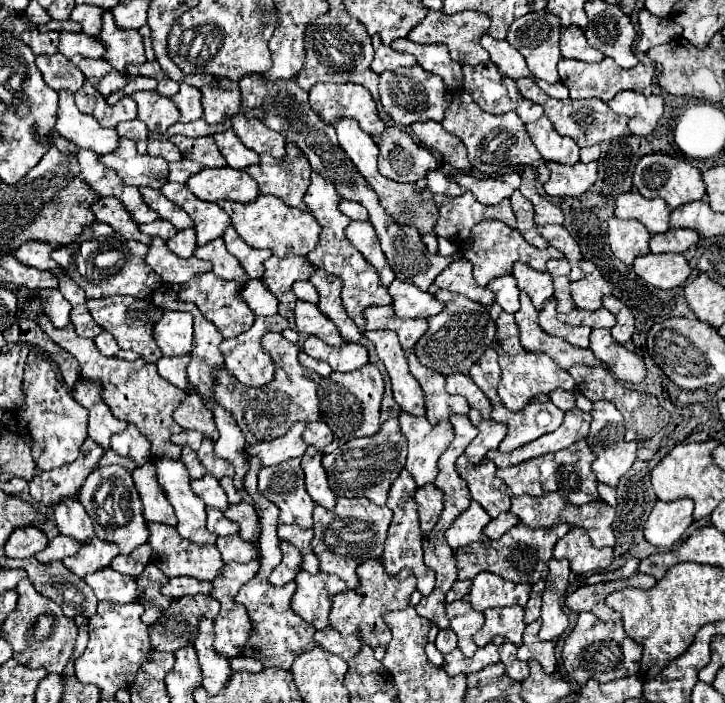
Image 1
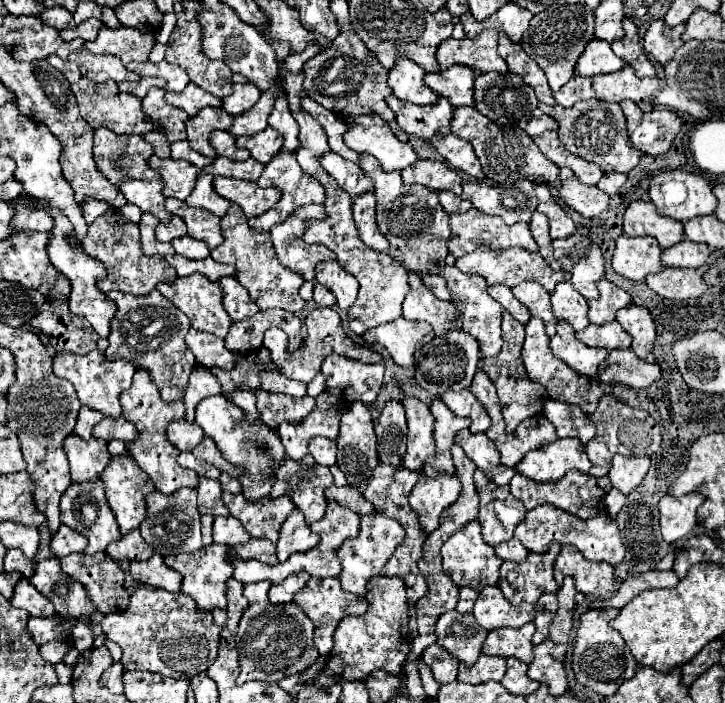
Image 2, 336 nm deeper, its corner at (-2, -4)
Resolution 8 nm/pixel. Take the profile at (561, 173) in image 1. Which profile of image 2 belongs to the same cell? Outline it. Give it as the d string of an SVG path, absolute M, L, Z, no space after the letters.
M566 167L562 169L560 179L562 179L560 195L566 201L566 205L572 207L576 213L580 213L582 217L592 219L592 217L600 215L602 211L606 211L608 201L610 201L610 195L608 193L600 191L598 187L582 185L576 179L576 175L570 169L566 169Z

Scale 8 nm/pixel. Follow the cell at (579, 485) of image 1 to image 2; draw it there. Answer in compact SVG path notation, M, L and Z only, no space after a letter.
M516 473L510 481L510 491L514 493L516 499L520 499L524 503L526 509L534 509L538 505L550 503L550 505L554 505L566 513L572 513L580 519L590 519L590 517L596 517L596 515L606 511L606 507L602 503L606 493L598 487L594 477L582 475L582 473L568 473L568 477L564 477L562 481L556 481L556 483L536 483L536 481L528 479L526 475Z

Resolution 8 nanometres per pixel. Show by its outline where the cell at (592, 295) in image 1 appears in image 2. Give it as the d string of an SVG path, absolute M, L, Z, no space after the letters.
M602 279L598 289L600 289L600 299L588 301L590 305L588 317L590 317L590 323L594 325L604 325L604 323L614 321L620 309L632 305L632 297L624 289L610 283L608 279Z

